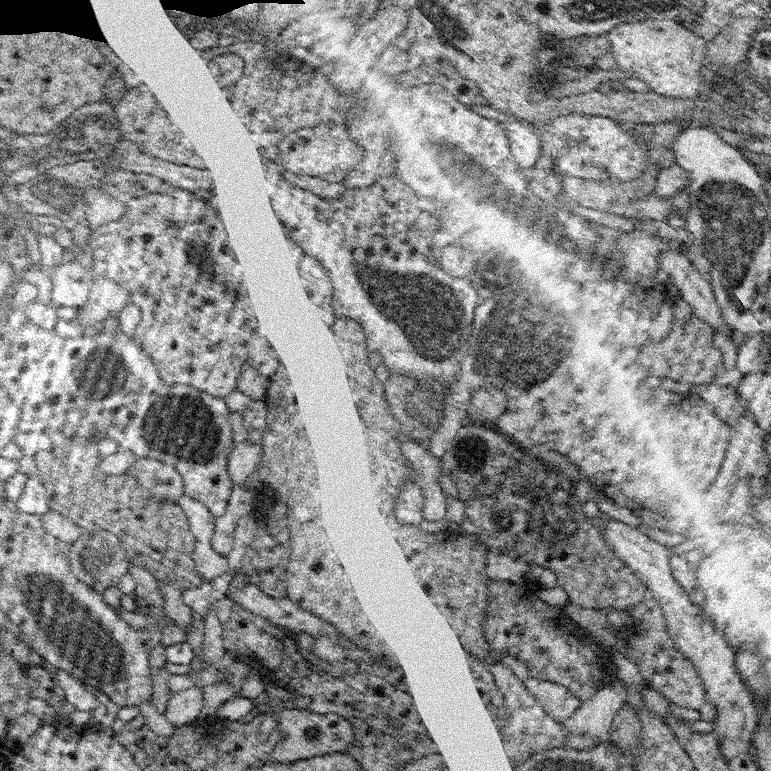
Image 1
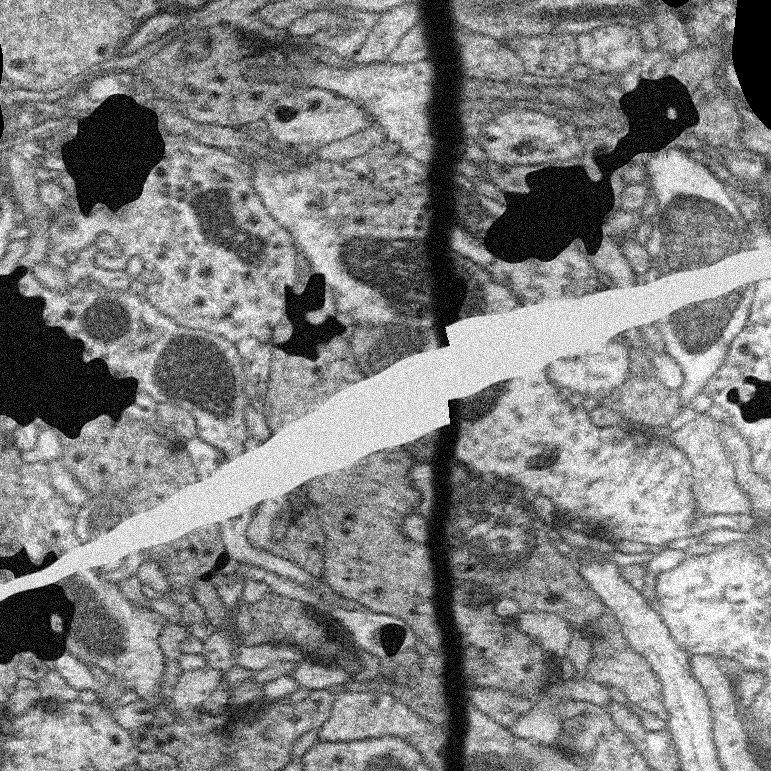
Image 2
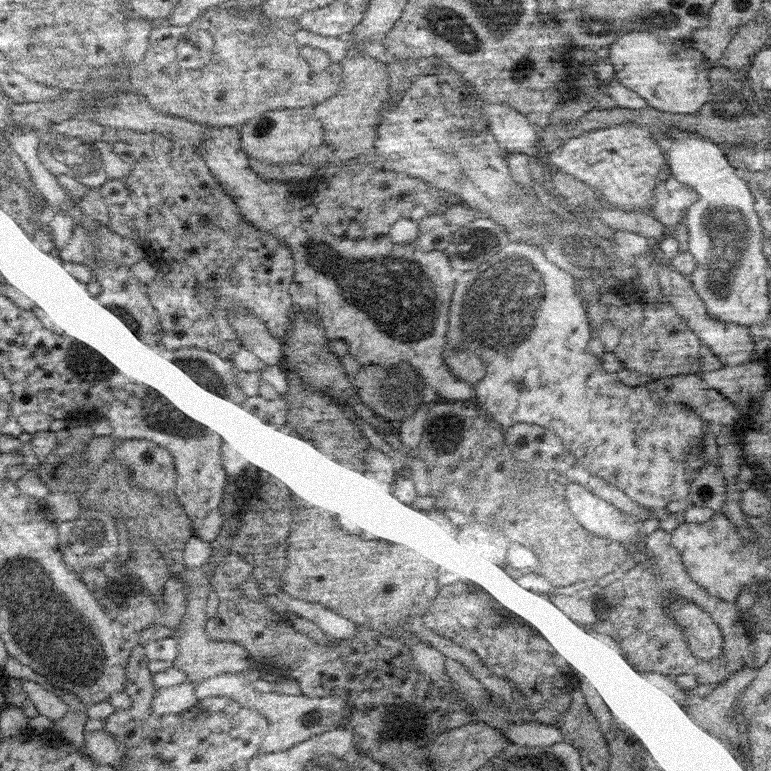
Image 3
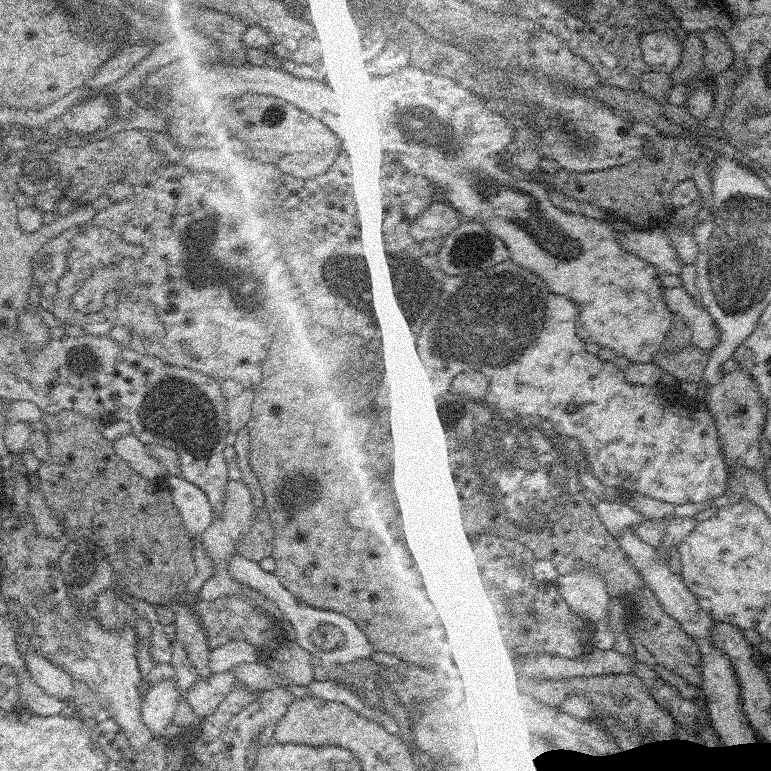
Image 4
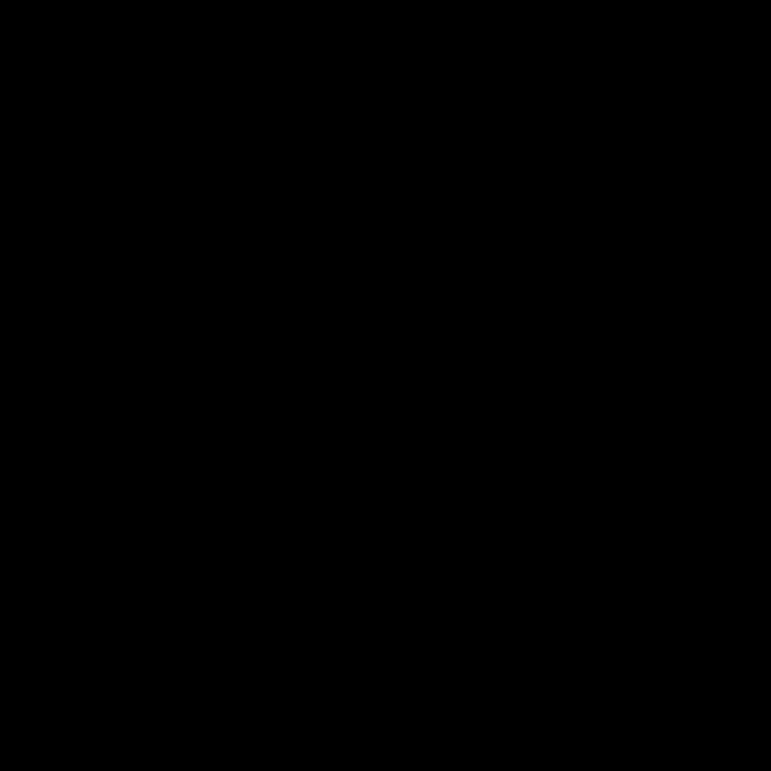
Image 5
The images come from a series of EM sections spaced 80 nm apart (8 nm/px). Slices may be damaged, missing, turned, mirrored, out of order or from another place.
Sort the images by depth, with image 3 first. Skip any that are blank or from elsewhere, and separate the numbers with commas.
3, 1, 2, 4

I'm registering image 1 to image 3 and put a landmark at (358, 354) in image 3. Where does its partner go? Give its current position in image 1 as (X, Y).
(390, 371)

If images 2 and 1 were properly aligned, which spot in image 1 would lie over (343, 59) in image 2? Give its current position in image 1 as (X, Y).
(350, 88)

